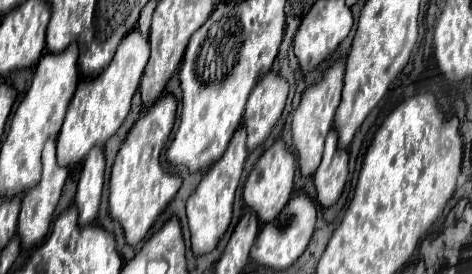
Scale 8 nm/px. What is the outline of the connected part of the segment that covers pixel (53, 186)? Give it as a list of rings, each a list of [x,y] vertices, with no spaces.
[[[48,138],[44,152],[42,152],[42,178],[22,198],[22,210],[20,210],[20,218],[18,218],[18,236],[20,236],[24,248],[32,248],[32,246],[40,244],[44,240],[44,236],[48,234],[52,214],[54,214],[54,208],[60,200],[66,176],[68,176],[68,168],[58,166],[58,162],[56,162],[56,140]]]

